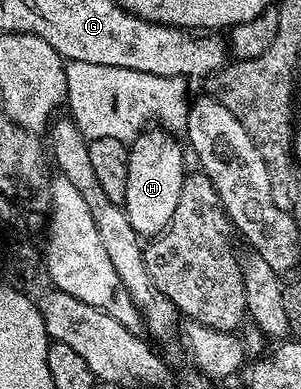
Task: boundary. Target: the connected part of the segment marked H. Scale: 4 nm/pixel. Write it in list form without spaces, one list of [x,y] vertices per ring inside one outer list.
[[[150,126],[142,131],[129,145],[128,154],[128,190],[126,191],[125,210],[128,222],[132,222],[132,230],[136,230],[139,237],[153,238],[170,224],[172,214],[176,214],[176,206],[180,202],[180,190],[184,186],[184,178],[188,171],[186,165],[187,153],[177,144],[171,133],[159,126]]]

